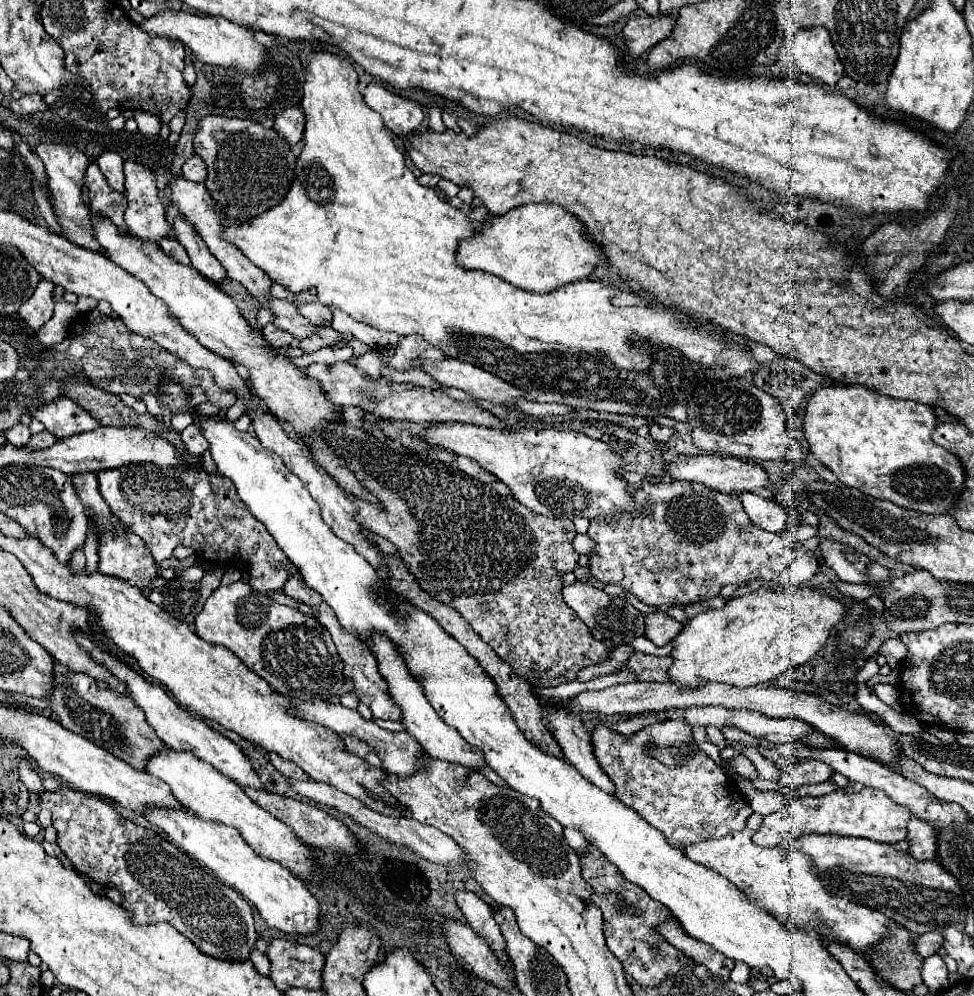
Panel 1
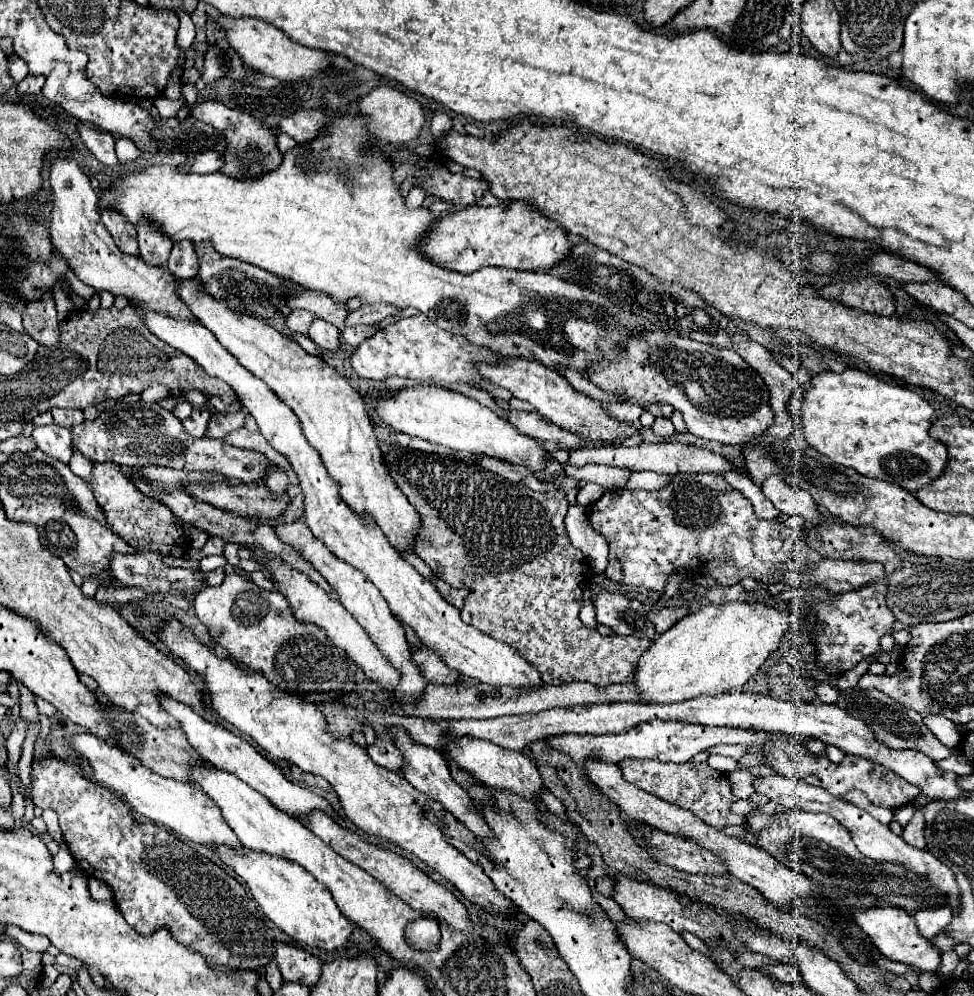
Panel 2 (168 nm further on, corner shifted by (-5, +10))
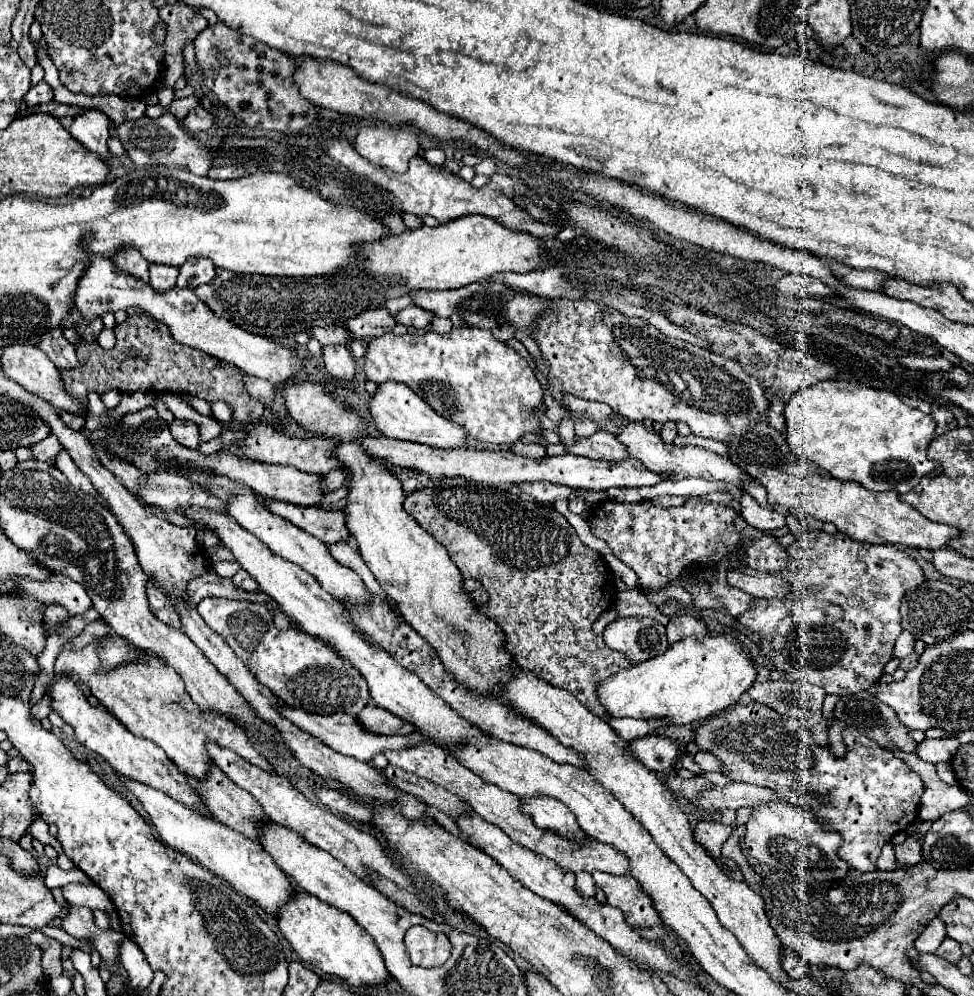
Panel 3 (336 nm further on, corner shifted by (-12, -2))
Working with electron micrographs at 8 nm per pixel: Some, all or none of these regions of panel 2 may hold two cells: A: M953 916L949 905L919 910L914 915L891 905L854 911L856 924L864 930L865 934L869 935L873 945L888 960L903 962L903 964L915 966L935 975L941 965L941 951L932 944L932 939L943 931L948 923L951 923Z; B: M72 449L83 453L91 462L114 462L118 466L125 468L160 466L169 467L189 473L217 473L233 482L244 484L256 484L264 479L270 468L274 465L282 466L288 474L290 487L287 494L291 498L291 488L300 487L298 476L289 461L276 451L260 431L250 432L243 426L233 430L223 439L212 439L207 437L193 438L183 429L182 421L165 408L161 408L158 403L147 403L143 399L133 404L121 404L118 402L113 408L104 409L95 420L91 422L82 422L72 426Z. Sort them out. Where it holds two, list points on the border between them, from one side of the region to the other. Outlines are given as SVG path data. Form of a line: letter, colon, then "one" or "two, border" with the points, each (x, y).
A: two, border (914, 915), (917, 930), (931, 941)
B: two, border (222, 439), (239, 447), (260, 451), (274, 464)

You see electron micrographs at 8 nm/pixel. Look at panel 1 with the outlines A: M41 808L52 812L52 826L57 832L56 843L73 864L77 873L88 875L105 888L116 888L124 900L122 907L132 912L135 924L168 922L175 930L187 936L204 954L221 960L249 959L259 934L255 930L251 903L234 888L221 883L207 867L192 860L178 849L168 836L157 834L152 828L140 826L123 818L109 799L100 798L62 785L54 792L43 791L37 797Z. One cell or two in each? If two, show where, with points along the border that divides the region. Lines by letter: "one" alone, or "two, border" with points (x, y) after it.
A: one

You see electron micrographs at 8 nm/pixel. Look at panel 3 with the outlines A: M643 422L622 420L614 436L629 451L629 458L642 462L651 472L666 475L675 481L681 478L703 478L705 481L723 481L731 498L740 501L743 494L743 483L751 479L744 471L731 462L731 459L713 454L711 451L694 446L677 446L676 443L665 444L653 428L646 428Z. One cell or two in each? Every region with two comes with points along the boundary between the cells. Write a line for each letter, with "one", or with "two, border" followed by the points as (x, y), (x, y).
A: one

